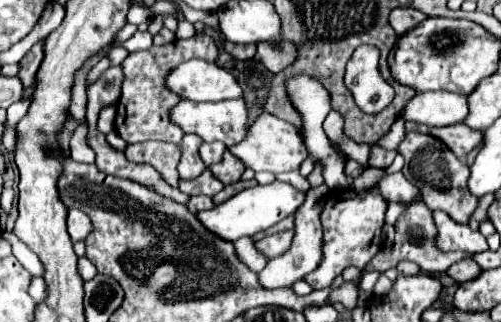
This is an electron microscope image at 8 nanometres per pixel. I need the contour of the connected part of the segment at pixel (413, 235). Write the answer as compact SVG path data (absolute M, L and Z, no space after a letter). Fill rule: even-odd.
M421 199L417 201L411 201L411 205L401 213L401 217L397 219L395 223L395 243L391 249L381 249L379 255L375 255L371 259L371 263L363 269L363 273L369 273L369 271L379 271L379 273L385 273L387 269L395 267L399 261L413 261L417 263L425 273L445 273L453 263L459 263L461 259L469 259L471 253L467 255L459 255L459 253L441 253L437 247L435 247L435 223L433 223L433 217L431 217L431 211L429 207L425 207L425 203L421 203Z

